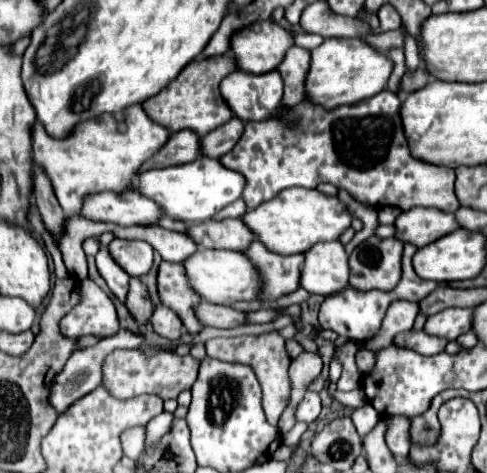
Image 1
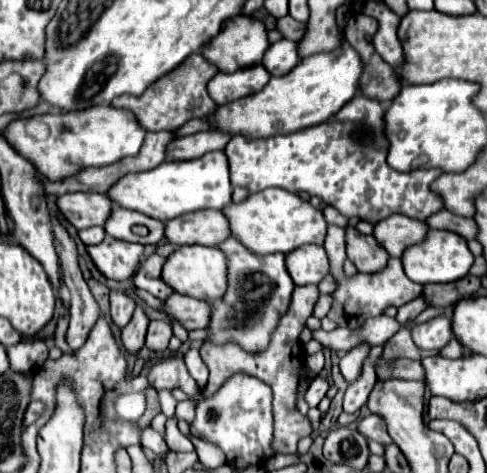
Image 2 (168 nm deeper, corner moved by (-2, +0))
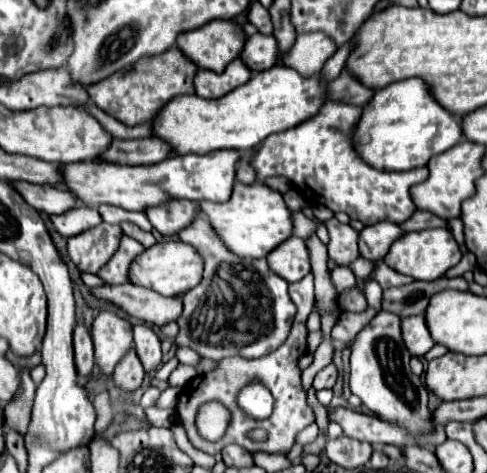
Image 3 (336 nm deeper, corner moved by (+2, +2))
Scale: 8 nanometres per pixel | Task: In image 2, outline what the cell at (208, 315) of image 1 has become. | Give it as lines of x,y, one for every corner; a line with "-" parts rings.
172,292
164,300
164,316
168,320
176,320
186,330
206,328
208,316
210,316
210,304
204,300
196,300
196,298
188,298
184,294

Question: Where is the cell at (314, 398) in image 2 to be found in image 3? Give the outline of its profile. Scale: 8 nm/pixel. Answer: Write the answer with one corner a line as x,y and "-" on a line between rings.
330,364
330,366
322,368
322,370
316,374
312,388
314,388
314,390
332,388
332,386
334,386
334,382
336,382
336,376
338,376
338,370
336,370
336,366
334,366
334,364

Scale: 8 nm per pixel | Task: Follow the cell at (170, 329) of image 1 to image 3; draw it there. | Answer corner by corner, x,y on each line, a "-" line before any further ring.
136,324
134,326
134,344
136,344
136,354
140,356
144,370
146,372
154,370
162,358
158,334
148,324

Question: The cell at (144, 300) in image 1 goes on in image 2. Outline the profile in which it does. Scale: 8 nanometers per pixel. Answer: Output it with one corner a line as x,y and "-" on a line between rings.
136,308
130,324
122,330
122,336
120,336
122,338
122,348
128,354
136,356
142,350
146,328
148,328
148,318
146,318
146,314
140,308

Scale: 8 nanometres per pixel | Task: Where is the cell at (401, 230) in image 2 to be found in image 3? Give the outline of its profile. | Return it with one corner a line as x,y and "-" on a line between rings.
376,222
360,232
360,256
366,260
382,260
392,242
404,236
404,230
392,222

